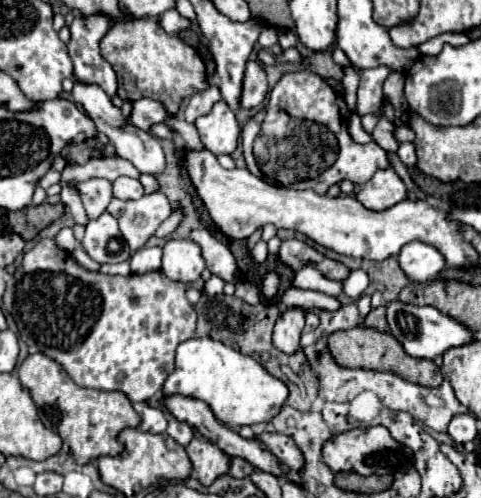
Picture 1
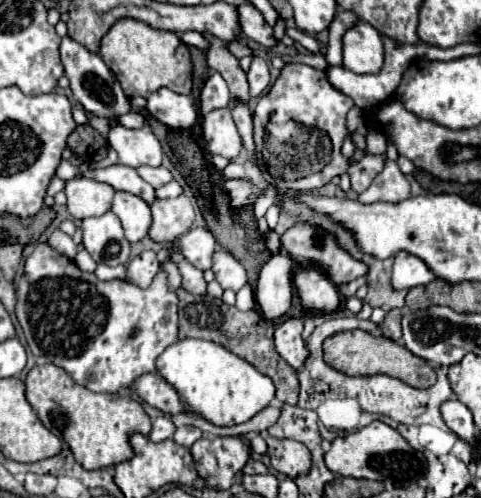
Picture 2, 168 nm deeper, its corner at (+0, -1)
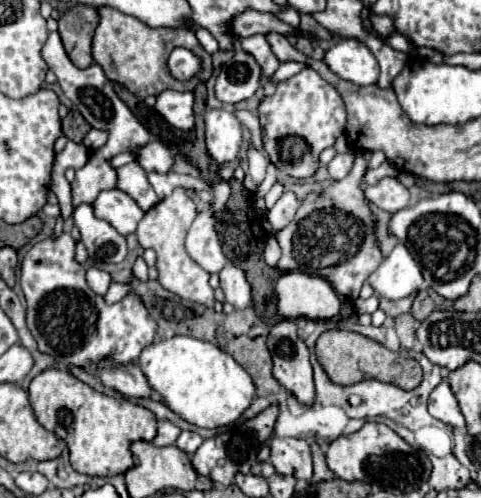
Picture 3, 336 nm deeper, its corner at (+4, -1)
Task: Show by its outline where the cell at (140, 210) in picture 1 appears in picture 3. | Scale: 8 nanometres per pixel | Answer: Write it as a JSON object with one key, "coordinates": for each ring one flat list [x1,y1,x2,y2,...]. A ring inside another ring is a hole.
{"coordinates":[[119,188,99,192,99,196,93,202,93,212,101,220,107,220,123,236,133,234,137,230,139,220,145,214,137,206,137,202,129,194,121,192]]}

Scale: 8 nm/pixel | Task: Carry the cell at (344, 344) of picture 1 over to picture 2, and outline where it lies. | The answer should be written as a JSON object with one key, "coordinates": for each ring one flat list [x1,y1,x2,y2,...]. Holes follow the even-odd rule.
{"coordinates":[[349,330,329,336,323,342,325,362,335,370,349,376,371,376,371,374,389,374,413,388,429,388,437,382,437,374,427,366,425,360,413,356,405,346,389,340,385,336,371,336,365,330]]}

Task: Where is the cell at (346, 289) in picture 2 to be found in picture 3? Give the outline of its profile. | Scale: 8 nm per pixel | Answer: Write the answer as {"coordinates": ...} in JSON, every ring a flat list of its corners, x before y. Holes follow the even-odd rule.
{"coordinates":[[397,244,381,266,369,276,369,284,377,296,401,300,421,288,423,276,405,244]]}

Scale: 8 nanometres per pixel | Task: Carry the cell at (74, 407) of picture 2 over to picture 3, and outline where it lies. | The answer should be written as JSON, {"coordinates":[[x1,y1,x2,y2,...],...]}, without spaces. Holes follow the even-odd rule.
{"coordinates":[[49,368,37,374,29,386,29,402,37,422,67,442,71,466,81,474,125,474,129,468,133,468,129,446,137,440,151,442,157,436,157,418,151,410,129,400,105,396,71,376,67,370]]}

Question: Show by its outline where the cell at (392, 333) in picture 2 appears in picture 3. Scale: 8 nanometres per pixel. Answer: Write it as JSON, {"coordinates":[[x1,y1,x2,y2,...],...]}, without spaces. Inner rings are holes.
{"coordinates":[[407,312,407,314,401,314,395,318,395,332,399,336,399,342,401,342,401,348,405,350,411,350,417,342,417,334,415,334,415,318]]}

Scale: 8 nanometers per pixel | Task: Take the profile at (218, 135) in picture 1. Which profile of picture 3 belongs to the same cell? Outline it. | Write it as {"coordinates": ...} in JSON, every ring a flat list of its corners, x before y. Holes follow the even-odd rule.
{"coordinates":[[219,108,205,112,205,142,209,156,223,164,239,156,243,144,243,128,233,112]]}

